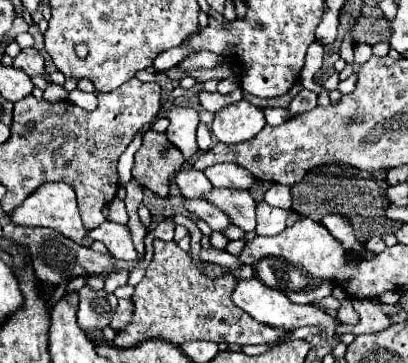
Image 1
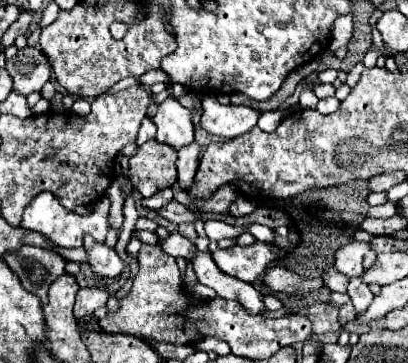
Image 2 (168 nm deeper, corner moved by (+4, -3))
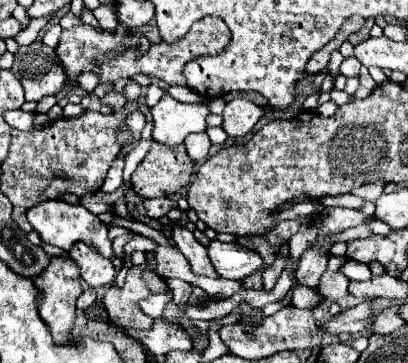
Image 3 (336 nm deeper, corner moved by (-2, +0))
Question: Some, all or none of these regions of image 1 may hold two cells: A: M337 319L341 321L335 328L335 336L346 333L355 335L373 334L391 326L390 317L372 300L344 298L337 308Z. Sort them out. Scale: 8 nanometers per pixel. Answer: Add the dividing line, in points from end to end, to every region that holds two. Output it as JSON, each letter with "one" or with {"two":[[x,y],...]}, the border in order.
{"A":{"two":[[352,300],[352,307],[357,313],[358,318],[354,323],[342,323]]}}

